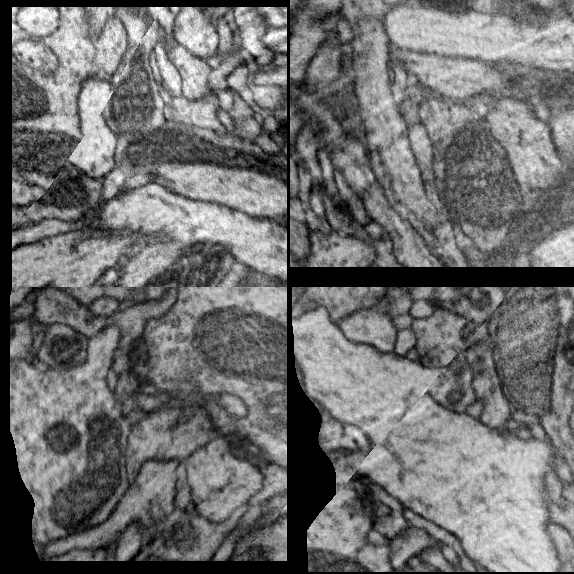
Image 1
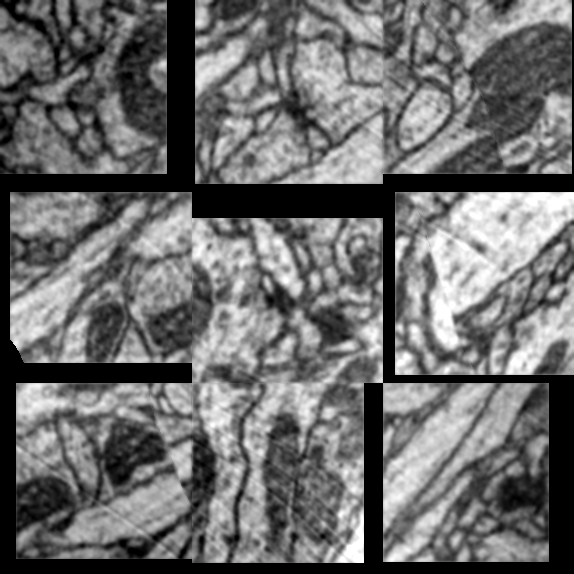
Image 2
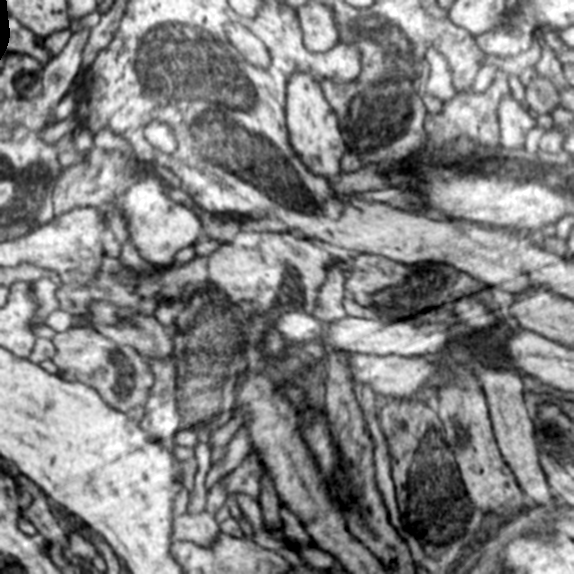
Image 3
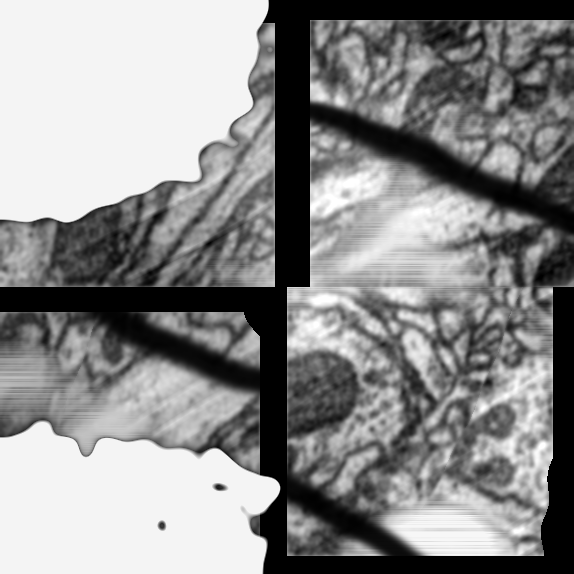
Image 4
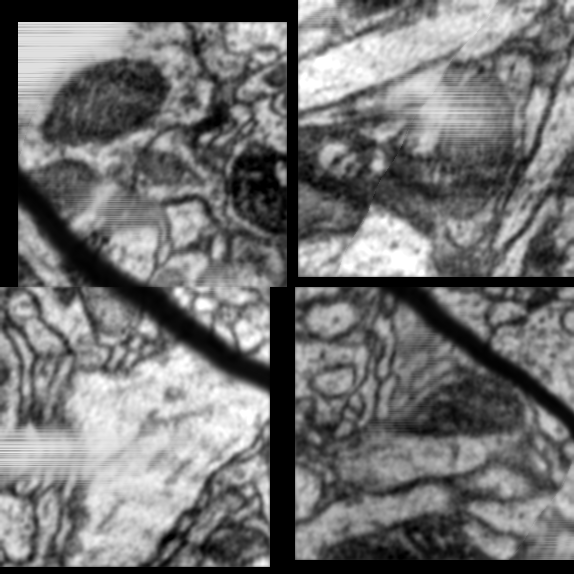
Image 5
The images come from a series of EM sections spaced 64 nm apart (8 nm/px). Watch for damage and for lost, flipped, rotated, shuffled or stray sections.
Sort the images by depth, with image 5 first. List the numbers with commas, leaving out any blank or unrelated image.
5, 1, 3, 4, 2

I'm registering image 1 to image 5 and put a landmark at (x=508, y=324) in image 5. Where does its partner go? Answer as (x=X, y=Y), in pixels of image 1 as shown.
(x=105, y=15)

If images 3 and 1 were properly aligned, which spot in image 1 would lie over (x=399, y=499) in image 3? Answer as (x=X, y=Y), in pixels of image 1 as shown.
(x=437, y=179)

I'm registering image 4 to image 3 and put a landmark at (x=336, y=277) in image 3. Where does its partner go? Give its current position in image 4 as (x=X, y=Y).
(x=501, y=284)

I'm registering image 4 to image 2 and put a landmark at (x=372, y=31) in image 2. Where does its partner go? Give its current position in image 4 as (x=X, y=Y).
(x=508, y=510)

